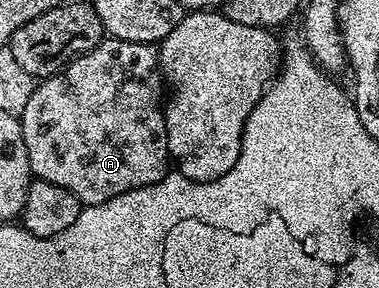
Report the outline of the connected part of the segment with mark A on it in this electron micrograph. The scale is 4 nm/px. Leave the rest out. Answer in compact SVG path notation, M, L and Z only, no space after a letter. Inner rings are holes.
M102 39L95 50L75 58L55 75L44 77L36 85L19 119L30 173L36 179L55 182L55 186L71 190L82 206L102 204L127 190L151 186L170 171L161 57L154 45Z

